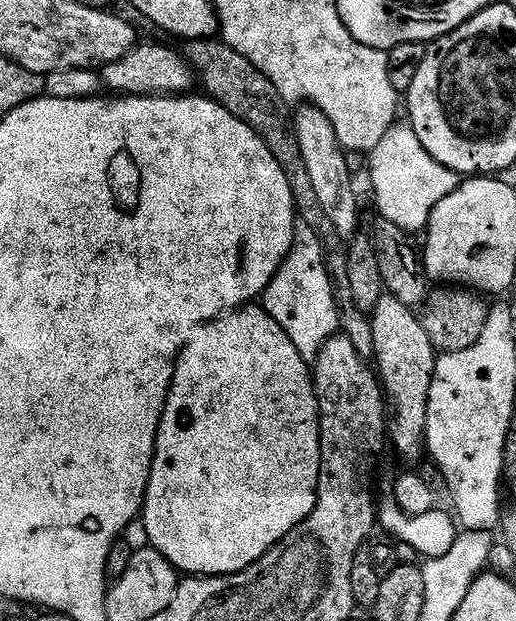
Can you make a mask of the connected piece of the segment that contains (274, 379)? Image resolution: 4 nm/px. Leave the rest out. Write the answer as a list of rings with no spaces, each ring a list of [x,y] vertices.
[[[248,305],[240,307],[237,311],[231,311],[228,315],[222,315],[219,319],[214,319],[211,323],[206,323],[204,327],[199,328],[185,346],[183,352],[179,354],[179,360],[175,363],[175,372],[171,378],[171,392],[167,398],[167,404],[163,410],[163,416],[159,422],[159,432],[155,438],[155,456],[153,457],[153,465],[151,466],[151,476],[149,477],[149,485],[147,486],[147,496],[143,502],[141,518],[145,521],[145,529],[149,529],[149,541],[151,546],[155,548],[157,553],[161,553],[161,557],[165,557],[165,561],[169,561],[175,567],[175,570],[187,577],[206,577],[208,575],[232,575],[241,569],[245,569],[249,565],[253,565],[258,559],[269,549],[273,549],[273,545],[277,545],[291,532],[297,525],[301,525],[301,521],[305,521],[313,513],[315,502],[317,501],[317,493],[319,492],[319,402],[315,396],[315,384],[313,382],[313,371],[309,366],[308,360],[301,357],[301,353],[297,353],[297,345],[293,345],[293,341],[289,341],[289,337],[285,333],[285,329],[281,329],[281,325],[277,325],[277,321],[273,321],[273,317],[264,311],[262,306]]]

